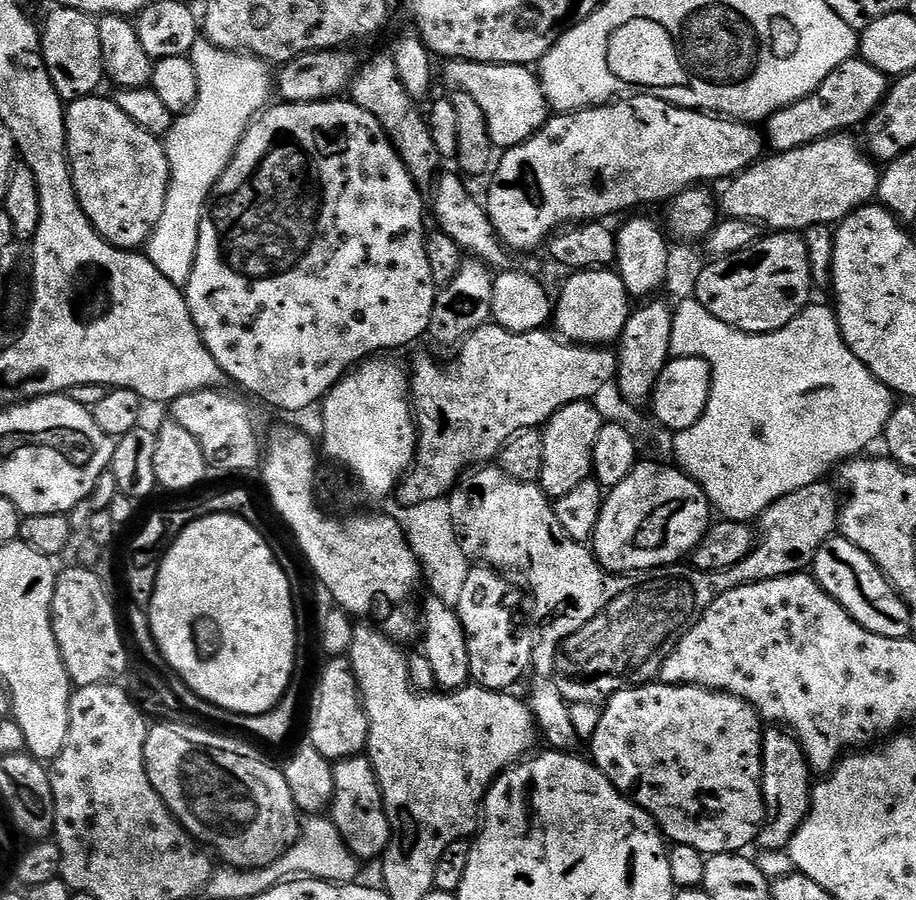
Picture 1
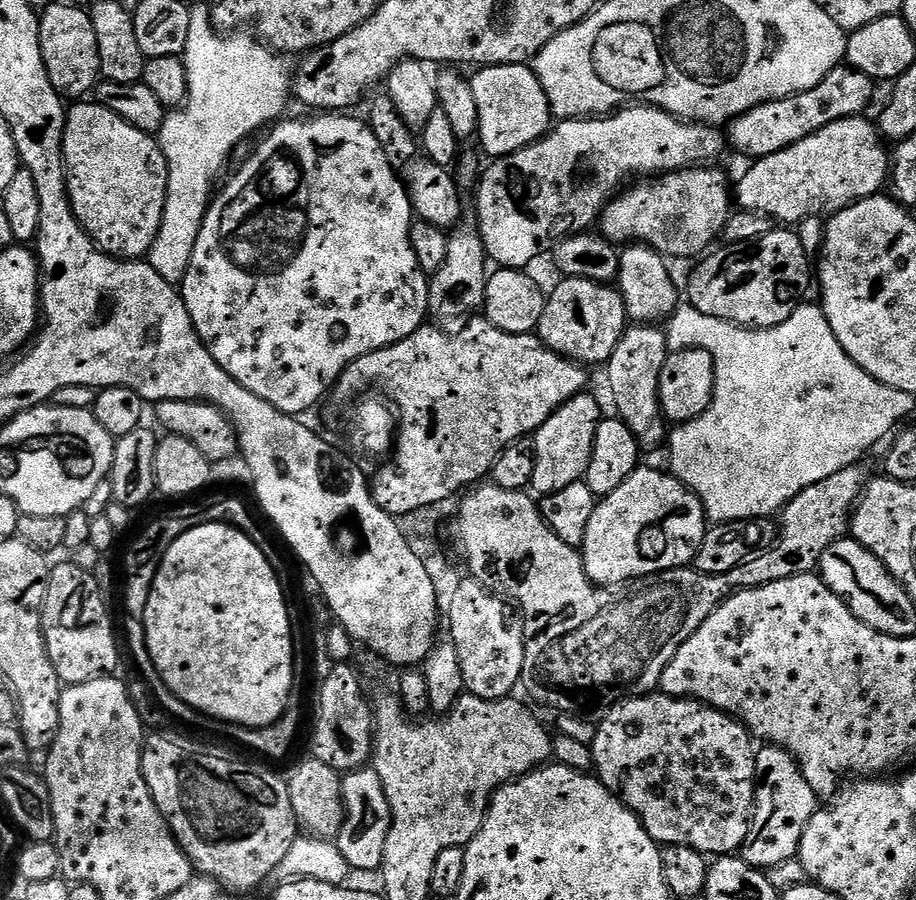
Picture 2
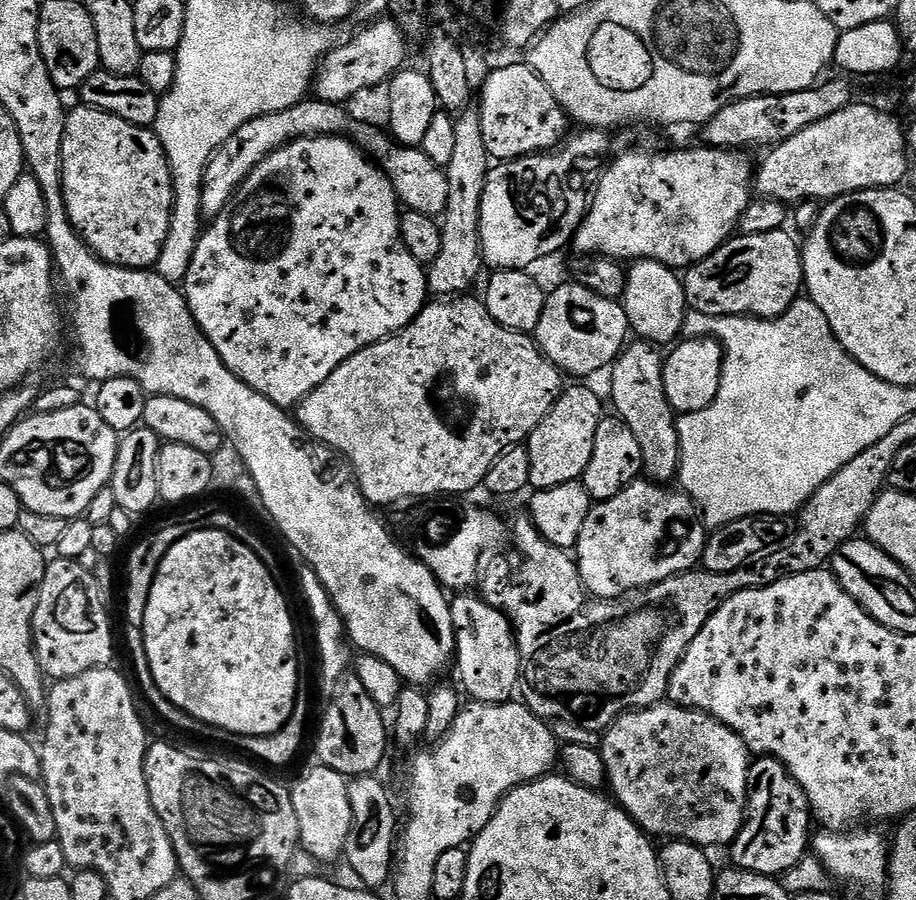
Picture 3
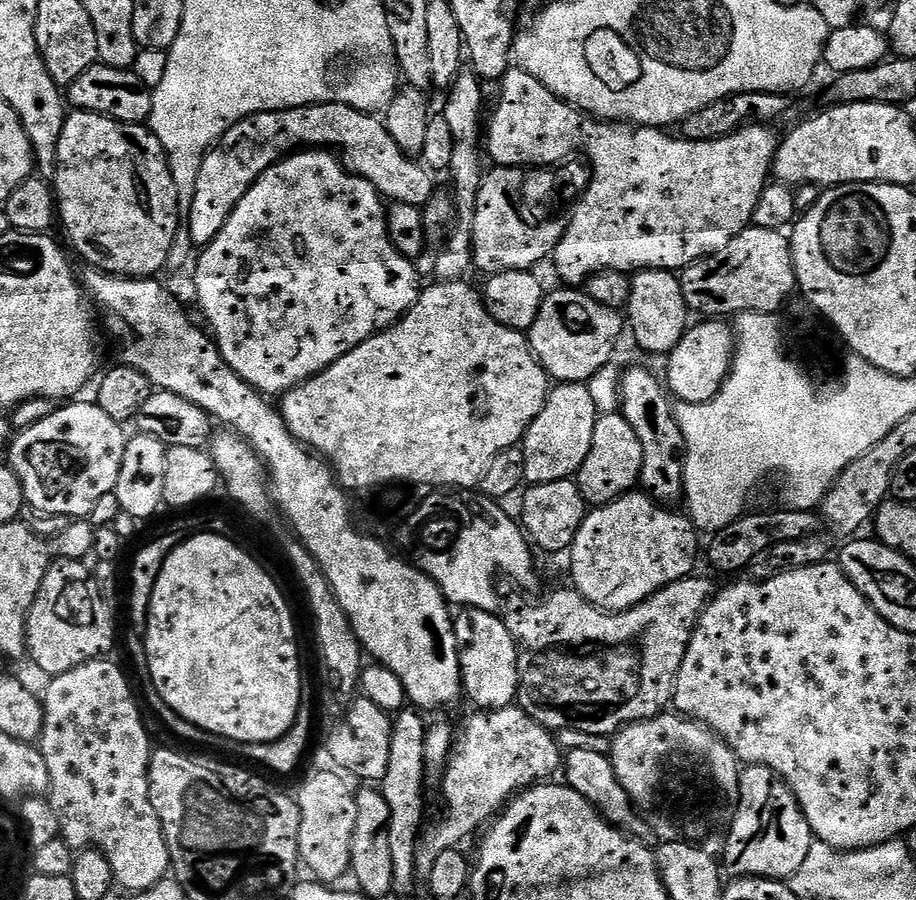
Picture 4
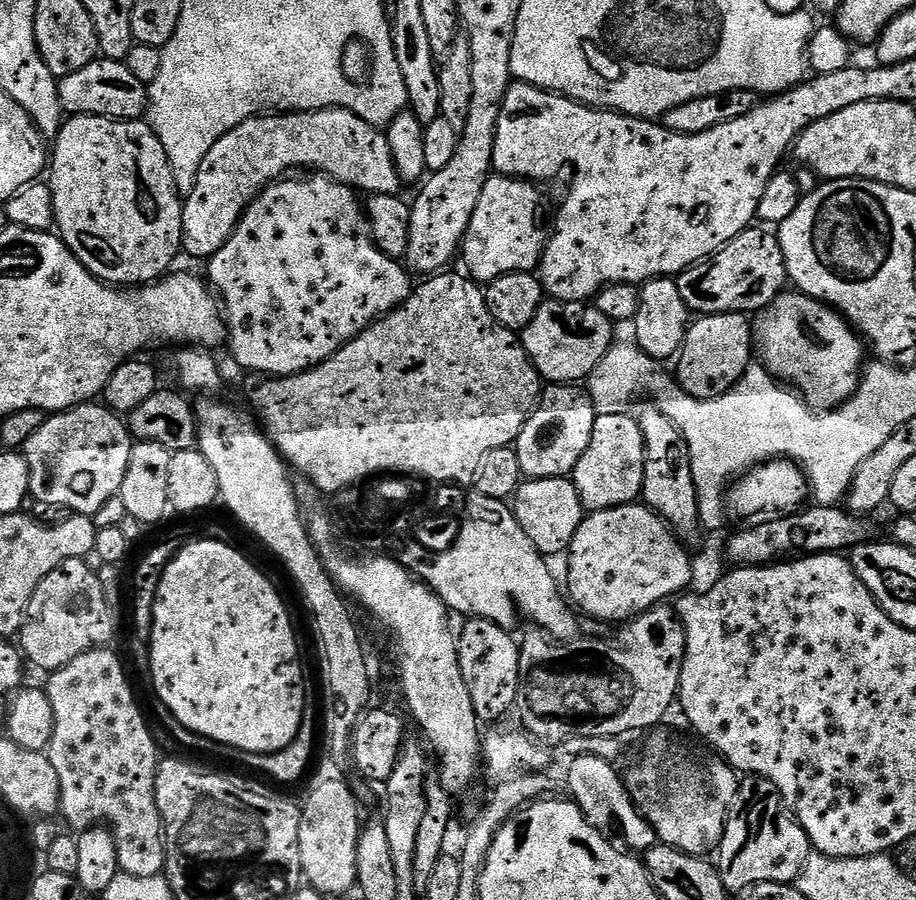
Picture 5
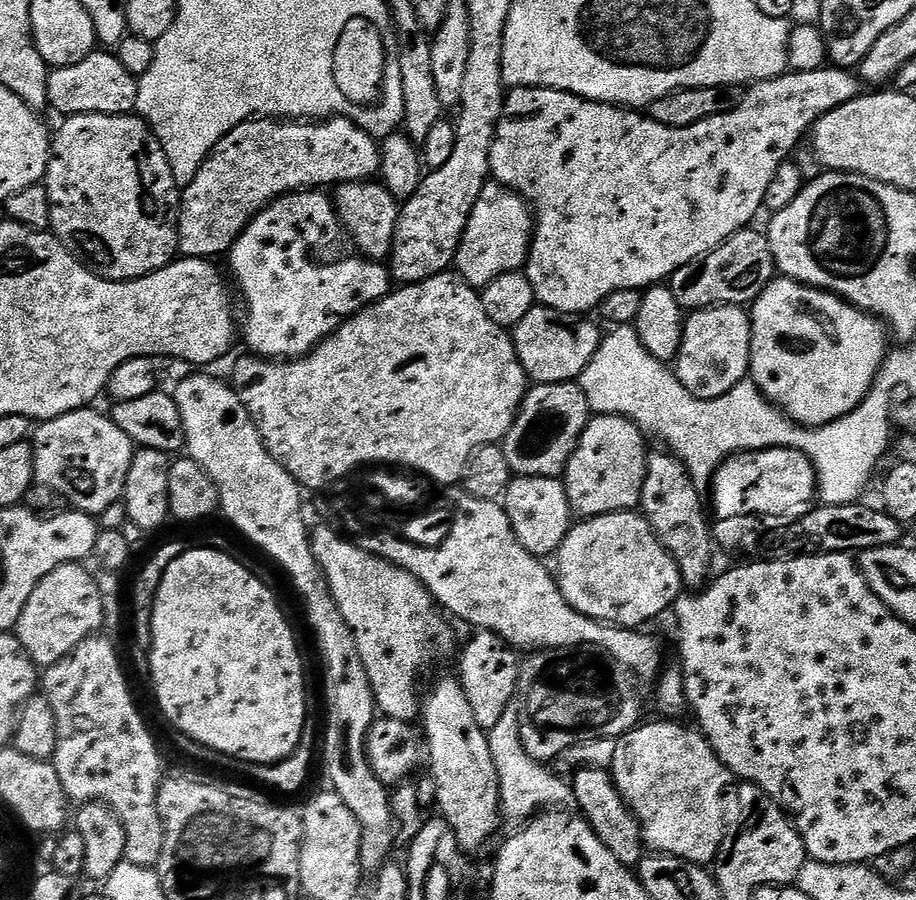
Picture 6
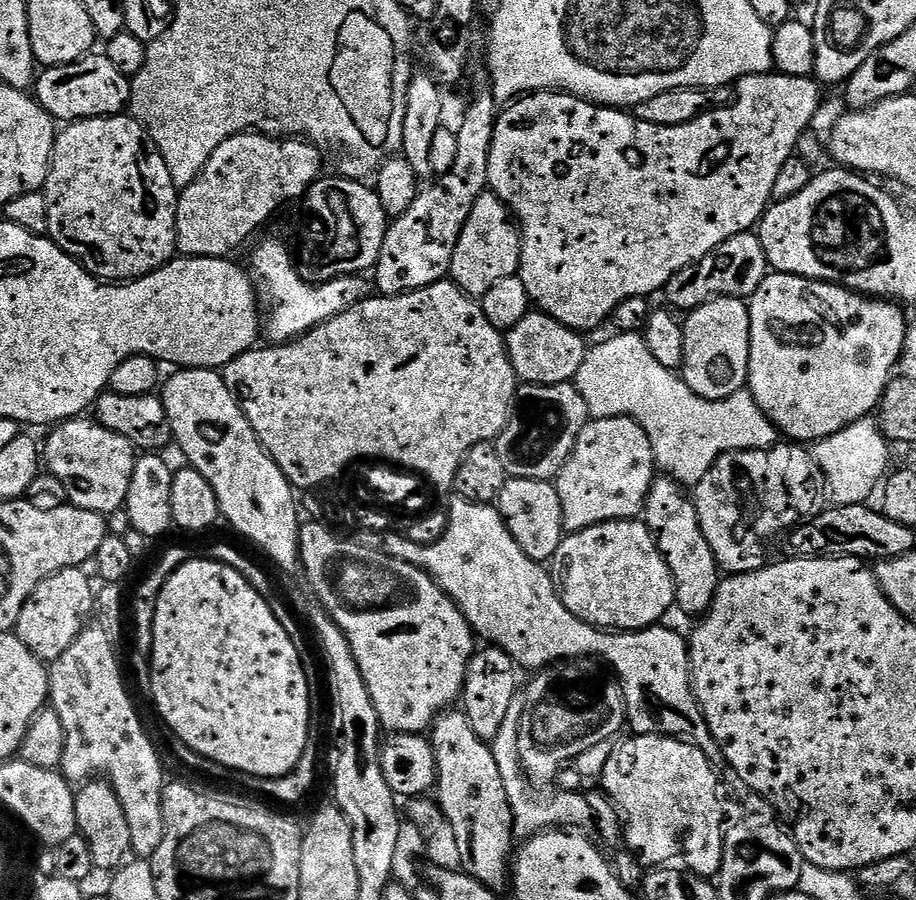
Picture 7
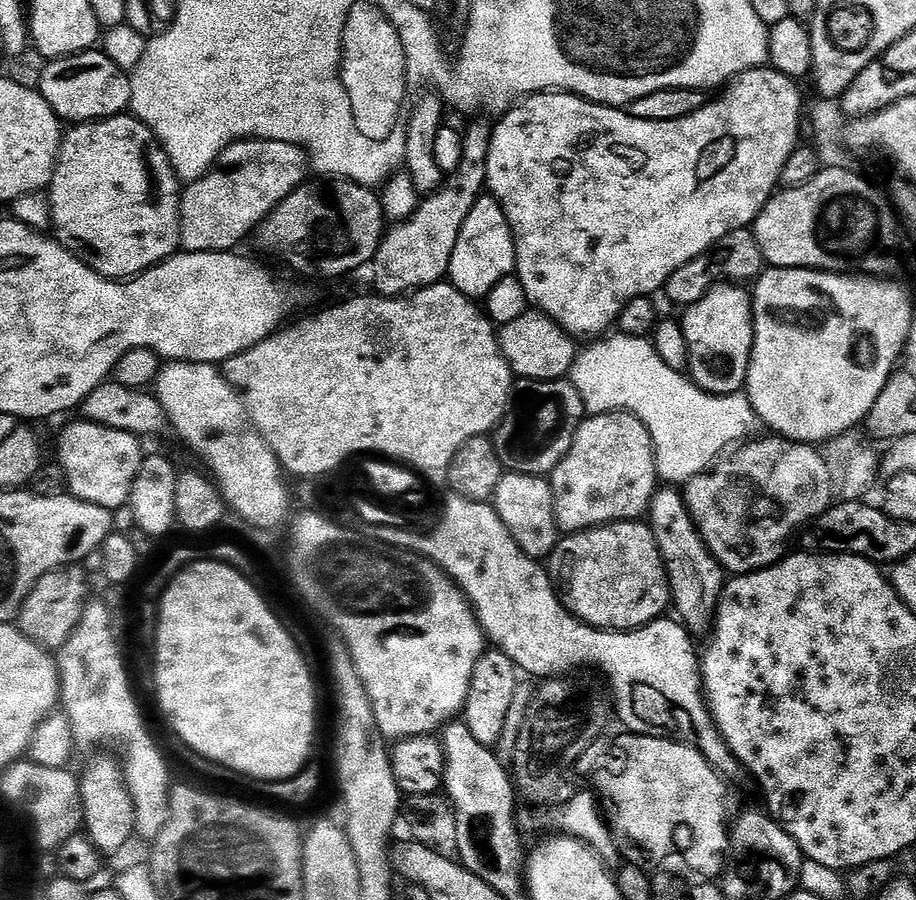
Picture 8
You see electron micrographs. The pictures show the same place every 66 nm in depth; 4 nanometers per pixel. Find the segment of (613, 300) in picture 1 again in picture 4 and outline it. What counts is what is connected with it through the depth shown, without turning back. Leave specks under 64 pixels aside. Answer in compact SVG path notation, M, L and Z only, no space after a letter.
M560 286L557 292L549 291L538 310L538 318L534 318L534 326L527 330L528 345L536 356L536 361L545 368L553 381L565 384L578 384L592 379L598 370L609 367L613 363L612 351L620 340L620 335L626 332L626 320L615 308L598 306L587 291L576 286Z

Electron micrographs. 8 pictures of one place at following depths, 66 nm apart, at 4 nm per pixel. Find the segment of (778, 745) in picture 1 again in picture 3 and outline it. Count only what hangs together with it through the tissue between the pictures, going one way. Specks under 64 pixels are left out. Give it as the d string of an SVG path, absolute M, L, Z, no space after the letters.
M761 756L749 763L748 791L744 825L736 841L730 845L731 863L754 874L783 877L784 872L797 864L810 848L808 827L814 824L814 816L806 794L783 762L772 756Z

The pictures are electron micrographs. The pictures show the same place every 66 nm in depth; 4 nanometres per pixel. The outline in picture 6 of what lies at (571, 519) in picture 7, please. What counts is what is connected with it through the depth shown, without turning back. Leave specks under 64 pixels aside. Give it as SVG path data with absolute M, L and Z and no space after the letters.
M596 414L589 419L562 473L564 489L577 517L626 512L639 505L650 451L649 445L644 445L643 435L640 425L626 416Z

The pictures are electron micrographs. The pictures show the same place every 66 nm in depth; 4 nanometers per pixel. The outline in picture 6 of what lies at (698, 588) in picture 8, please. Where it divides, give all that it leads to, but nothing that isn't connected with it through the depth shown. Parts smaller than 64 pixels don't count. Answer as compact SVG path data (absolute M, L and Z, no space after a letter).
M652 450L648 453L646 482L642 482L642 494L640 495L638 508L642 515L648 519L649 526L662 542L664 549L674 558L685 585L700 584L696 586L704 586L709 583L710 577L713 575L712 548L714 549L714 528L710 523L709 513L706 511L706 500L705 497L704 500L700 497L703 496L701 489L694 486L684 461L671 450L663 451L656 452L656 450Z

